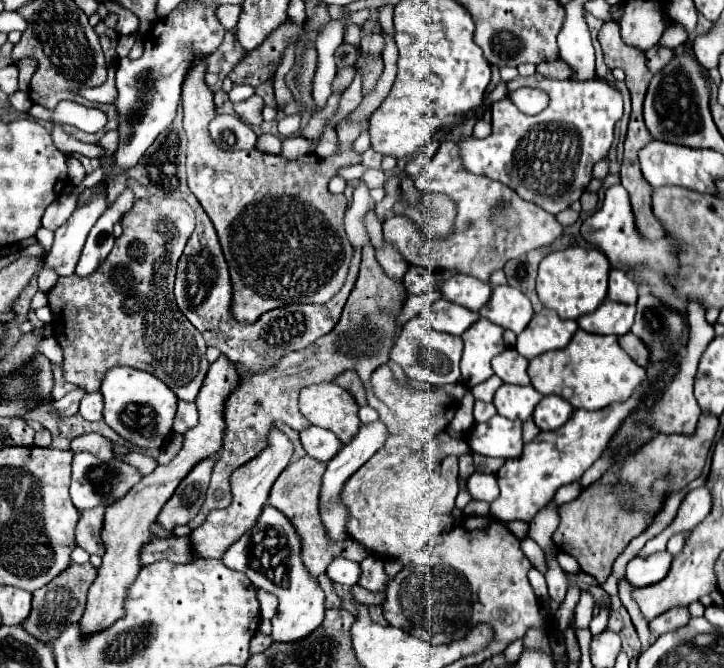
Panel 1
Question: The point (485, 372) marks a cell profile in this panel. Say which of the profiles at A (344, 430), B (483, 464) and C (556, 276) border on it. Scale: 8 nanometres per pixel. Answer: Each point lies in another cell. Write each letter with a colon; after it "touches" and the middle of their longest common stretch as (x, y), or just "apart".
A: apart
B: apart
C: apart

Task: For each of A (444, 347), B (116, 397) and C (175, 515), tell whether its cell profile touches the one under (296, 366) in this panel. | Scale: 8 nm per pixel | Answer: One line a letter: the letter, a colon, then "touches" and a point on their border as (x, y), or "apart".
A: touches (393, 344)
B: apart
C: touches (205, 492)

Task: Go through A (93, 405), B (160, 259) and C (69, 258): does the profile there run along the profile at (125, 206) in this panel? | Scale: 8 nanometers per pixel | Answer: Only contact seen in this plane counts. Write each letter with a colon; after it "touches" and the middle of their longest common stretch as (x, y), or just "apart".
A: apart
B: touches (98, 265)
C: touches (86, 239)

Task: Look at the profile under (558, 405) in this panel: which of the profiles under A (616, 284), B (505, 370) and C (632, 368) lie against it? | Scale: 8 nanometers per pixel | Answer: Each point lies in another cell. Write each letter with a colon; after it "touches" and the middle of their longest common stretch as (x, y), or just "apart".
A: apart
B: apart
C: touches (562, 398)

